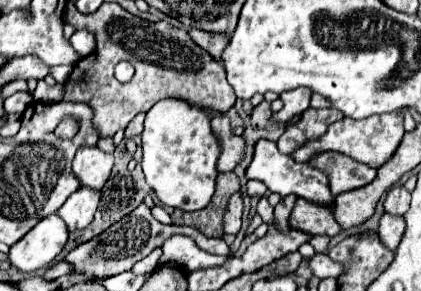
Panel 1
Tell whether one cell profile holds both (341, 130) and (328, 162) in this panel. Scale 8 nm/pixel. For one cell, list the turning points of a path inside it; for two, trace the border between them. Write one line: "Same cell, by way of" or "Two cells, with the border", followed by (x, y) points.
Two cells, with the border (308, 162), (316, 153), (326, 151), (344, 152), (346, 155), (360, 160), (362, 163), (373, 166), (376, 171)

